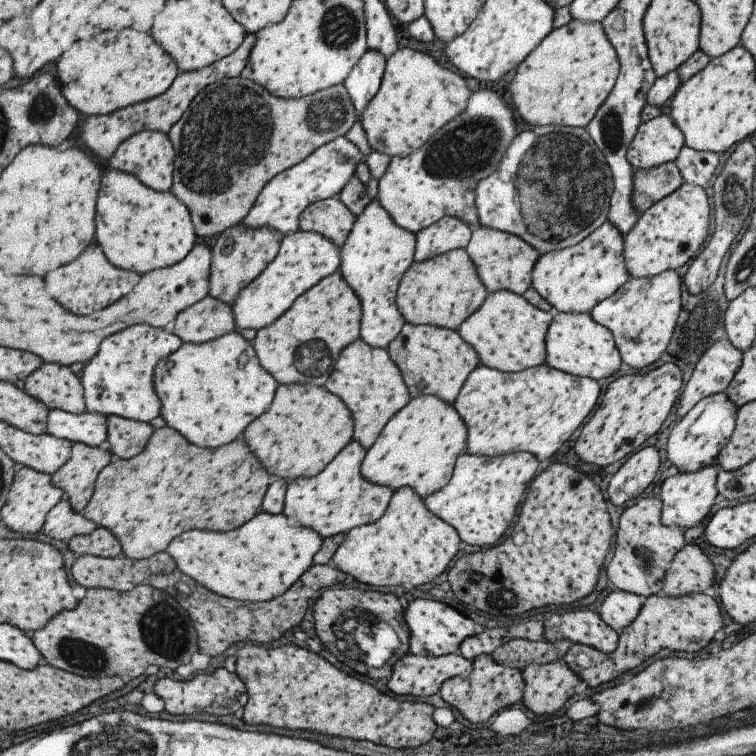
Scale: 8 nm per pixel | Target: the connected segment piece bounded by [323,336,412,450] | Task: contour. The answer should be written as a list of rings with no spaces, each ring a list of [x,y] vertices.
[[[360,336],[341,350],[334,363],[326,390],[339,396],[351,410],[354,421],[353,438],[368,450],[380,436],[386,423],[412,398],[400,369],[389,357],[387,349],[372,347]]]

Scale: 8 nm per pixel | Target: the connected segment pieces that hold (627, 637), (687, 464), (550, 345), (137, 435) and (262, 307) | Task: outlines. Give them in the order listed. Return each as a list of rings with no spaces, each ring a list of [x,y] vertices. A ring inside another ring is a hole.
[[[692,593],[681,597],[664,594],[650,595],[645,598],[634,622],[619,633],[617,649],[613,653],[606,654],[588,645],[572,643],[563,659],[581,680],[586,680],[588,686],[602,686],[616,680],[624,672],[638,668],[644,660],[658,654],[660,650],[702,654],[705,652],[704,648],[708,648],[708,644],[710,646],[716,644],[713,642],[714,634],[722,626],[725,625],[718,603],[710,595],[705,593]],[[582,656],[586,656],[590,662],[580,662]]]
[[[719,392],[703,398],[680,422],[672,428],[667,444],[667,460],[679,472],[693,473],[712,464],[717,464],[717,456],[730,440],[735,429],[738,407],[728,398],[726,392]]]
[[[558,313],[553,316],[546,340],[545,363],[579,377],[608,378],[622,366],[622,357],[609,328],[597,323],[590,313]]]
[[[120,415],[107,416],[107,439],[113,458],[129,459],[140,454],[154,428],[150,423],[127,419]]]
[[[296,231],[283,236],[278,254],[274,260],[252,281],[245,286],[231,304],[235,325],[238,328],[264,328],[278,320],[294,301],[308,289],[316,286],[324,277],[329,277],[341,265],[340,249],[330,239],[312,231]]]

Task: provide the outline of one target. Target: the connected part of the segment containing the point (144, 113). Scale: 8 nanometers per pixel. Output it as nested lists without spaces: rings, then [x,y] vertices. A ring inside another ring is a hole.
[[[247,33],[244,42],[224,58],[209,64],[201,69],[193,71],[179,71],[175,81],[170,88],[160,96],[127,106],[126,108],[115,110],[105,115],[89,115],[84,122],[82,130],[82,140],[86,146],[102,159],[110,159],[116,152],[118,146],[127,138],[130,138],[138,131],[151,130],[168,133],[182,115],[188,110],[188,105],[196,98],[196,95],[206,88],[206,86],[219,82],[222,79],[240,77],[244,70],[252,47],[257,41],[256,33]]]

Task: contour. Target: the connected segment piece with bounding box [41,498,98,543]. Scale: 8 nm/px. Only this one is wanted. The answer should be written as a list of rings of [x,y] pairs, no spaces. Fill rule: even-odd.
[[[63,498],[48,512],[42,532],[56,540],[69,540],[76,535],[89,535],[97,524],[72,508],[70,501]]]

